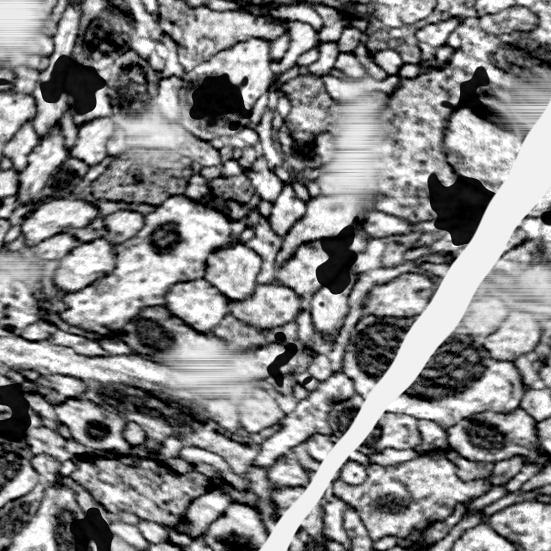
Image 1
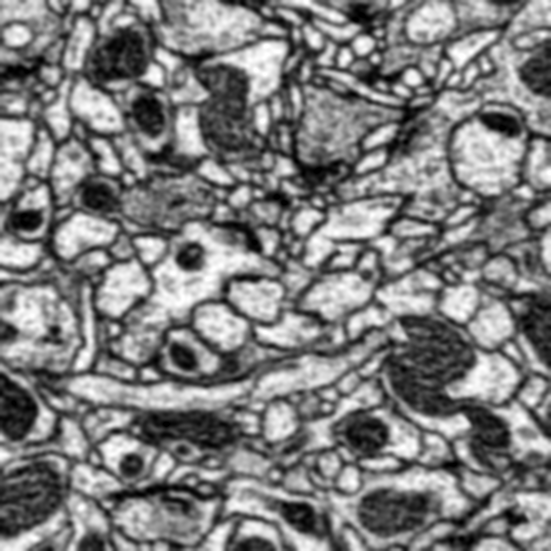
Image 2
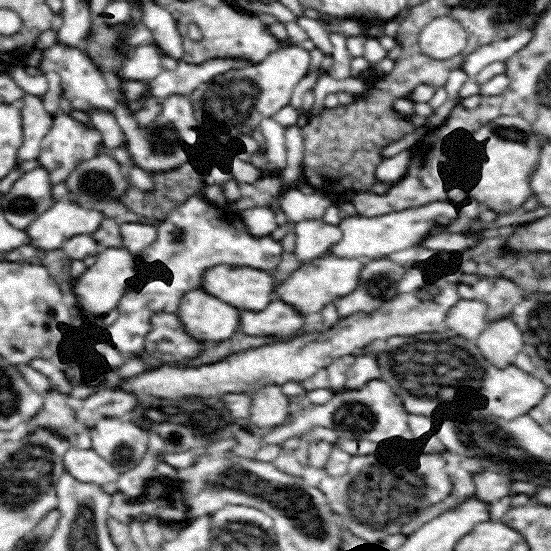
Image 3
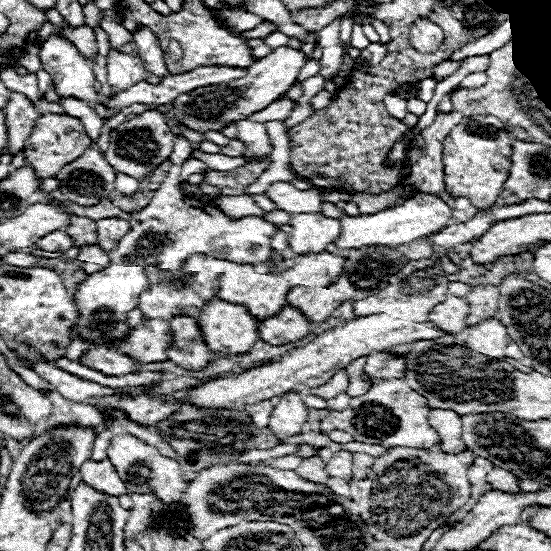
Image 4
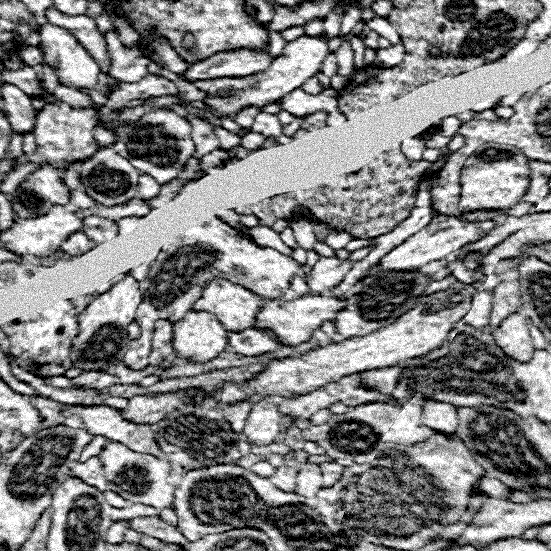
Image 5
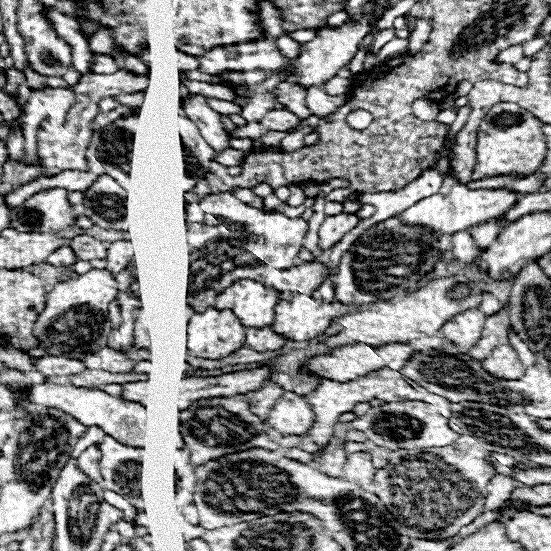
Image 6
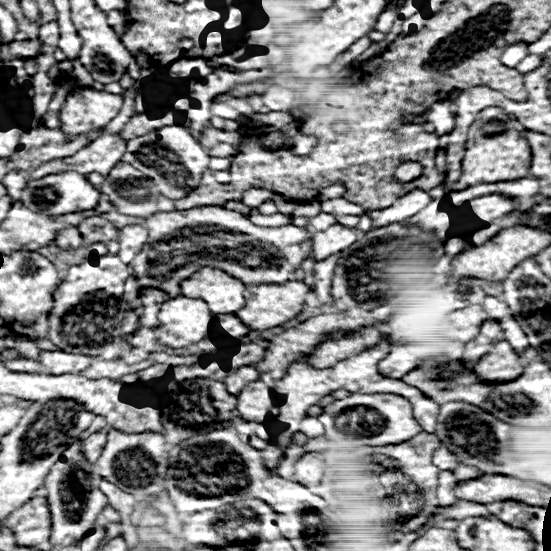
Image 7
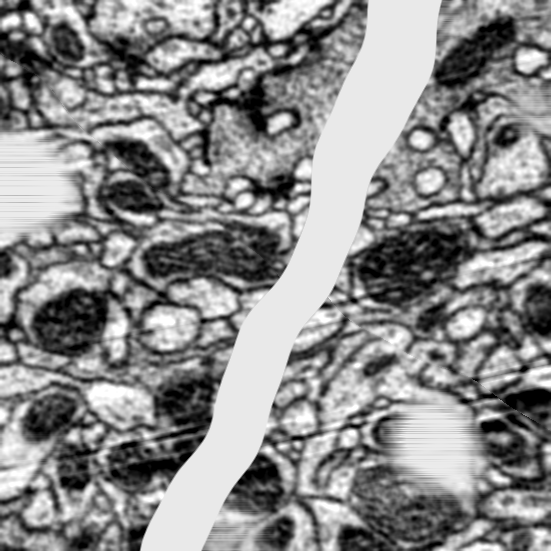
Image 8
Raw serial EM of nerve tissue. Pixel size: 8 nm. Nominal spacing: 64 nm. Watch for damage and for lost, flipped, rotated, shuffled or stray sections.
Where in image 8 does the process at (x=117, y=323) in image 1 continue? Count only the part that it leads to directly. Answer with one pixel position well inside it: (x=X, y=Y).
(x=249, y=258)

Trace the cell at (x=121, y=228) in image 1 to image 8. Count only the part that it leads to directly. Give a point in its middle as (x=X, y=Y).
(x=119, y=249)

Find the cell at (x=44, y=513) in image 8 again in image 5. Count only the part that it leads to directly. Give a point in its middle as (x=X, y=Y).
(x=35, y=550)

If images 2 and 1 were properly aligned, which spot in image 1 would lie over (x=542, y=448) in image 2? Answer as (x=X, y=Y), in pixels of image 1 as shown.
(x=549, y=461)

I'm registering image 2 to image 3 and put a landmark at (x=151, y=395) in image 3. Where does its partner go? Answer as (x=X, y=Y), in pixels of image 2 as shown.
(x=161, y=409)

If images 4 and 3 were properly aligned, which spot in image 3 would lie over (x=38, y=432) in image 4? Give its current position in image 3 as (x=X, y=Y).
(x=26, y=421)

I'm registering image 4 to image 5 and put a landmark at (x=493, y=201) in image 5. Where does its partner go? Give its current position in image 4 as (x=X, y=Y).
(x=477, y=186)

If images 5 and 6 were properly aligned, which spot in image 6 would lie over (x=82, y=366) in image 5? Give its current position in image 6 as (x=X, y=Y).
(x=55, y=347)

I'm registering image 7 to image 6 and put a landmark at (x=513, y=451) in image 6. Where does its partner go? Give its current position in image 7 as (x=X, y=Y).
(x=489, y=468)

